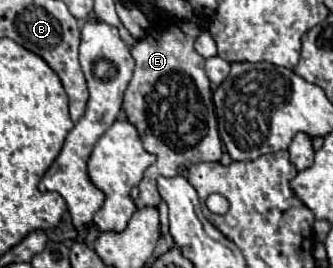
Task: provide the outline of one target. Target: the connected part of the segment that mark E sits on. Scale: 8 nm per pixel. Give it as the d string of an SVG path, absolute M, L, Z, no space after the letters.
M174 21L174 25L176 29L172 41L156 41L156 37L146 35L132 47L136 69L124 93L122 107L128 121L138 127L144 149L156 155L156 163L144 171L138 185L138 209L156 207L160 203L160 193L156 189L156 179L160 175L176 177L194 163L220 161L222 157L222 141L214 115L210 79L204 71L204 59L194 49L194 41L202 33L202 27L194 21Z

